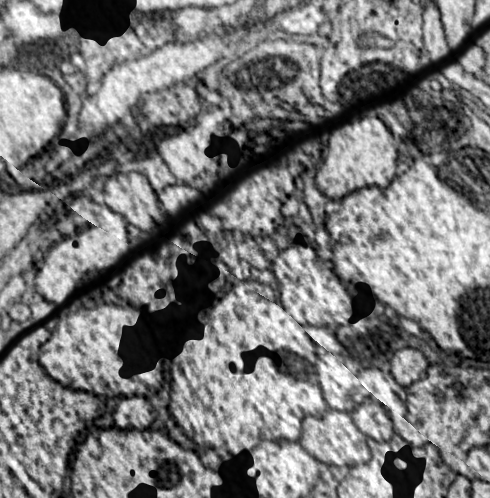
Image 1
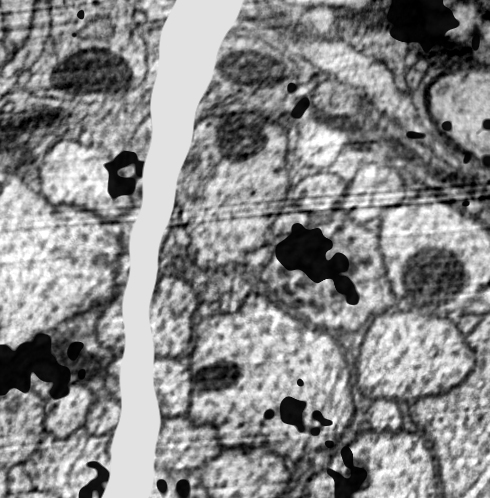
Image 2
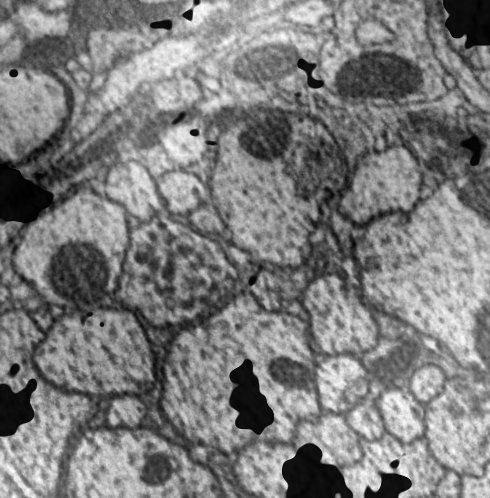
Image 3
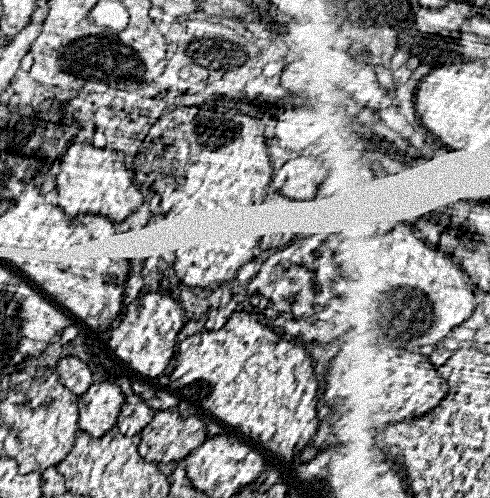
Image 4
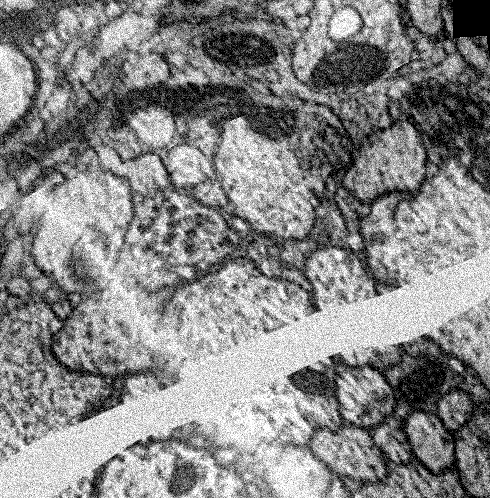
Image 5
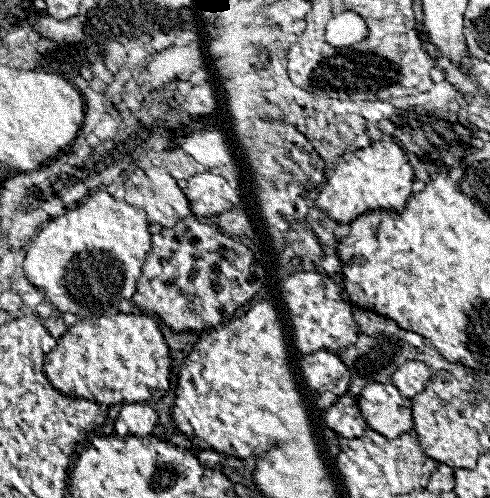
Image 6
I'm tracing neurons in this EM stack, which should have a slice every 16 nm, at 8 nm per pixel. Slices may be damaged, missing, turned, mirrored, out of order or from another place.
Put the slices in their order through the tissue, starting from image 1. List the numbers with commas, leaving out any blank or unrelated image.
1, 2, 3, 4, 5, 6

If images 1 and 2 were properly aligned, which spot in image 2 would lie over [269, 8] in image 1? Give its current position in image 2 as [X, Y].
[252, 7]

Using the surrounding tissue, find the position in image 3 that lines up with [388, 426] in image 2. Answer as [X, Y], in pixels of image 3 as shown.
[121, 422]

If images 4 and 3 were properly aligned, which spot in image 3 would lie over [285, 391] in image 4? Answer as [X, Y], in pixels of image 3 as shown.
[195, 373]

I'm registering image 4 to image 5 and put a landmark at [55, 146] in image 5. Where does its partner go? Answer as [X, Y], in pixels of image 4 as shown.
[396, 159]

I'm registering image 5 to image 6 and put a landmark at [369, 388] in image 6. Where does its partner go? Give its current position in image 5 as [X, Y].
[415, 415]

